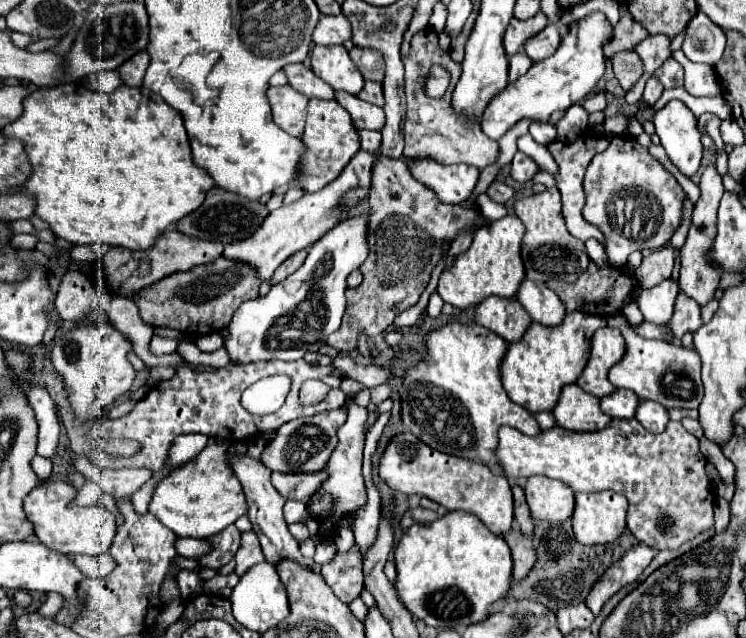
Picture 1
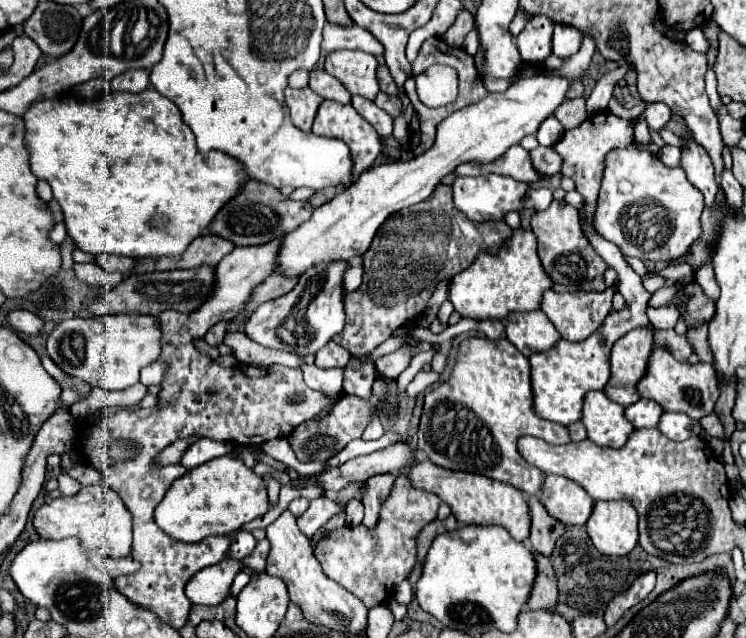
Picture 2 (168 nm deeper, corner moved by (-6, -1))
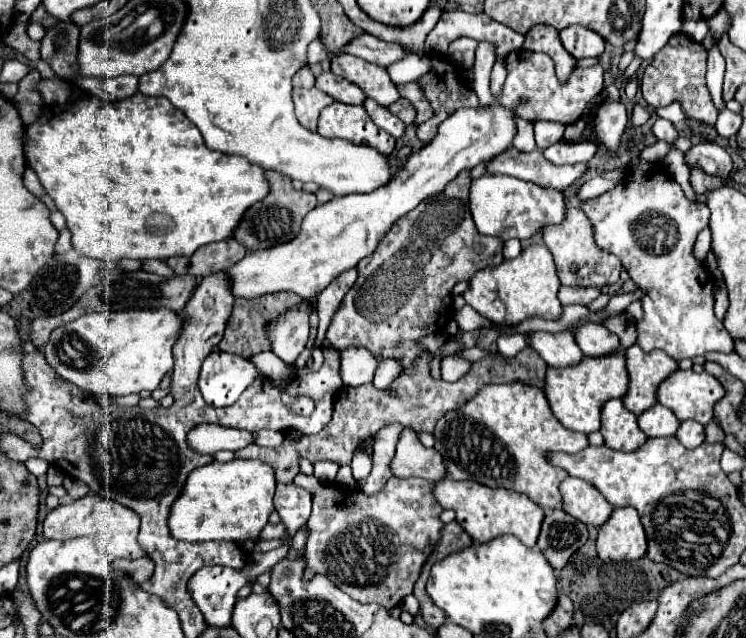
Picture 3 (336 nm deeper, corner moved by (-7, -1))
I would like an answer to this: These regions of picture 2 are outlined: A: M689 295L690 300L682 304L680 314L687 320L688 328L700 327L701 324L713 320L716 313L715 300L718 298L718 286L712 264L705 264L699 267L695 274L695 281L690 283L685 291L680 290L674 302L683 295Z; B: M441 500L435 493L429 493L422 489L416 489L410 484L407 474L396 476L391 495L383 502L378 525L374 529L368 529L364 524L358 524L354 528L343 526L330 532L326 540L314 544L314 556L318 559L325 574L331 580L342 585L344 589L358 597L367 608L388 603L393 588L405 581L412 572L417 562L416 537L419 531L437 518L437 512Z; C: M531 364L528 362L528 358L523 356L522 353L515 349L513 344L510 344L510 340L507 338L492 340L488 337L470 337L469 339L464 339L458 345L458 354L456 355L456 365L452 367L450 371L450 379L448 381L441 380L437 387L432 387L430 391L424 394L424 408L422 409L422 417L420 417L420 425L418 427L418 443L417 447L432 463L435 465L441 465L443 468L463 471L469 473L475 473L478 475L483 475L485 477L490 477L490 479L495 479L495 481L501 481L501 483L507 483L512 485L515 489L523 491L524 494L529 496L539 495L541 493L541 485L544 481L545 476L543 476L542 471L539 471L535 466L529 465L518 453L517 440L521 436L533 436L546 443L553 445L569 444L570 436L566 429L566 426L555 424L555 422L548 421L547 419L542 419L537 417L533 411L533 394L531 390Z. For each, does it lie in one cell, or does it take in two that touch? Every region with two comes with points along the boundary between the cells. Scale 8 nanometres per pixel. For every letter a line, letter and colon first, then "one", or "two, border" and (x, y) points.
A: two, border (695, 280), (702, 290), (714, 300)
B: one
C: one

